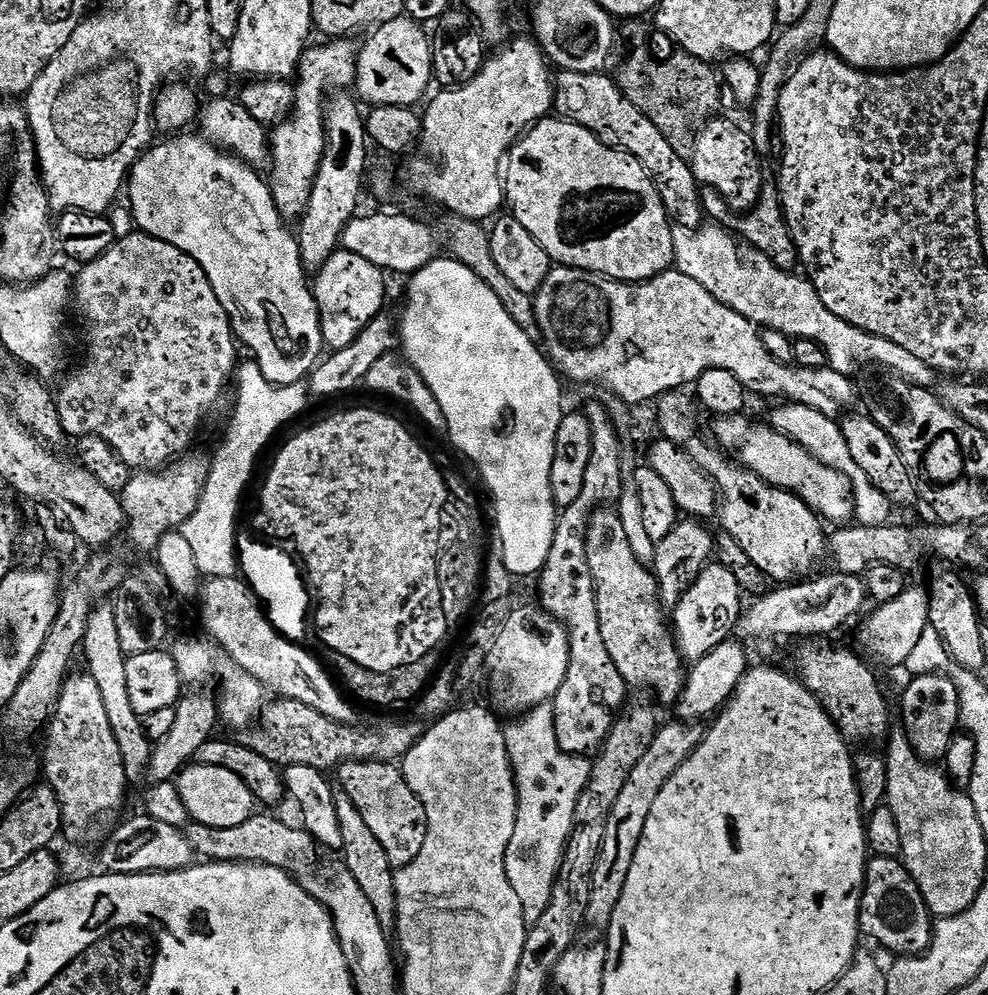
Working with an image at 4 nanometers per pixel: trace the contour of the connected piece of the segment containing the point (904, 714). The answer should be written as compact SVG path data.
M933 674L930 676L912 676L909 679L908 689L900 700L900 716L904 719L904 732L912 743L911 751L929 762L943 761L947 750L950 749L951 740L961 727L960 722L960 699L958 690L954 686L951 675Z

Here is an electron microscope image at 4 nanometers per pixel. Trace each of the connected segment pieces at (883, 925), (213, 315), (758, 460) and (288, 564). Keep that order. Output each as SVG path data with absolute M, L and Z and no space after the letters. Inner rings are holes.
M872 856L864 867L864 893L860 896L860 930L897 957L918 956L932 945L934 917L906 870L903 859L895 856Z
M135 232L119 237L103 255L87 261L81 268L83 269L80 274L77 273L74 280L74 296L84 318L87 358L56 392L58 414L60 414L65 435L70 438L71 436L79 438L86 435L98 435L115 449L117 455L128 467L134 470L157 471L167 467L173 460L179 459L191 449L189 447L202 424L201 421L219 402L224 392L224 385L231 383L238 364L238 357L236 358L238 344L229 315L219 302L200 264L192 256L179 251L176 246L170 246L168 242L162 242L161 239L156 239L148 233Z
M744 414L721 416L711 421L711 435L715 443L727 452L735 463L758 474L758 478L762 478L770 486L799 494L813 512L825 521L833 520L833 525L840 526L853 519L853 489L847 477L838 470L827 468L807 449L773 429L768 422L759 424L758 421L747 420L746 417Z
M244 532L237 535L238 564L241 573L263 604L273 627L291 641L303 641L306 624L308 628L310 618L310 592L300 569L306 564L306 558L294 536L286 542L288 553L281 549L281 545L261 541Z

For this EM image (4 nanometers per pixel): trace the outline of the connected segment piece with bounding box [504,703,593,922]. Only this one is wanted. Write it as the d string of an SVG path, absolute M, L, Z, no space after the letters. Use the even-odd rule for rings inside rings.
M551 703L532 708L512 723L505 727L504 743L516 778L517 802L514 834L510 834L510 846L506 846L506 878L510 878L514 894L518 894L518 902L522 902L525 920L533 922L542 916L551 900L551 890L560 873L560 864L571 837L575 806L591 776L593 761L583 756L570 755L558 746Z

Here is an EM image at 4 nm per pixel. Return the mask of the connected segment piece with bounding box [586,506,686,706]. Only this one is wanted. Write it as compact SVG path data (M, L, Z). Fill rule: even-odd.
M601 506L588 519L586 562L596 590L602 642L614 666L618 666L618 674L622 674L629 689L643 690L657 701L675 705L684 692L686 664L676 648L669 621L668 624L664 621L666 608L660 602L660 585L656 583L653 569L638 562L630 550L619 511Z

